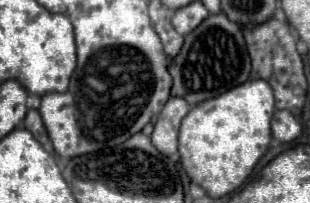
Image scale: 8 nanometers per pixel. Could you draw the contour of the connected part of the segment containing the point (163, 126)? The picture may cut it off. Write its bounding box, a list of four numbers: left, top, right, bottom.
[152,96,190,156]

